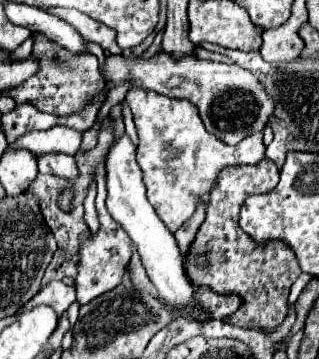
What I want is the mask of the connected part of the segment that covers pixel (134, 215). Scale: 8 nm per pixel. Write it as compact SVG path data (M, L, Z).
M126 133L118 137L116 143L108 149L104 165L106 165L106 189L108 189L106 207L114 217L114 221L120 223L128 233L128 237L132 239L150 281L160 293L160 299L172 307L178 305L194 307L194 289L192 283L188 283L188 277L184 275L180 249L176 245L174 235L168 231L168 227L164 227L164 223L160 223L160 217L146 199L142 171L136 163L136 147Z

